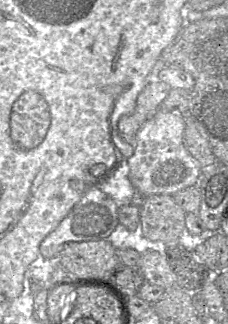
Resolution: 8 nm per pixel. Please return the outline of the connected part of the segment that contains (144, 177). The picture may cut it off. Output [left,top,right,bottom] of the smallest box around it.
[128,108,202,196]

